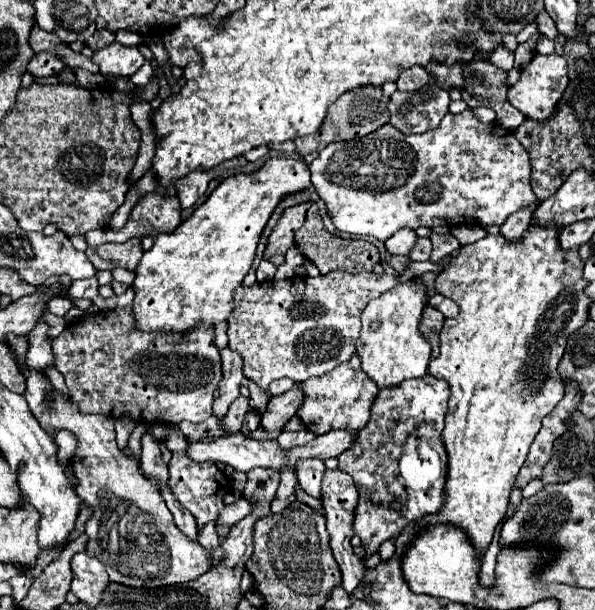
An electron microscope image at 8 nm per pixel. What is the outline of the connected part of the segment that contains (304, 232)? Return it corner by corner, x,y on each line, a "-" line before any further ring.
315,204
307,210
307,218
295,236
295,246
301,248
305,258
311,260
319,268
321,274
327,274
331,270
345,270
345,272
357,274
363,270
373,270
373,266
379,262
377,248
373,244
369,244
367,240
341,240
341,238
329,234
321,224
321,216
319,216

